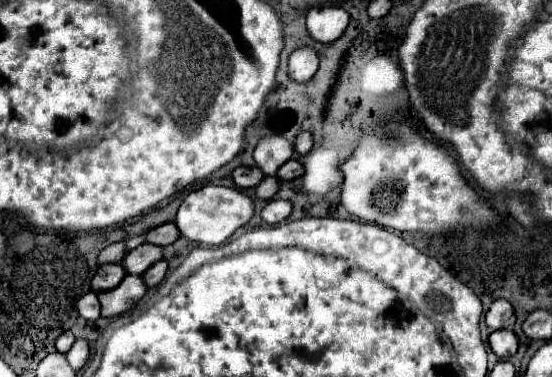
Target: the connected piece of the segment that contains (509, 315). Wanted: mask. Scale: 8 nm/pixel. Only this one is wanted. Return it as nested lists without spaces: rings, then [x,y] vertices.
[[[498,299],[492,303],[492,307],[486,313],[486,325],[490,327],[490,331],[498,331],[498,329],[512,329],[516,321],[514,309],[508,301]]]

